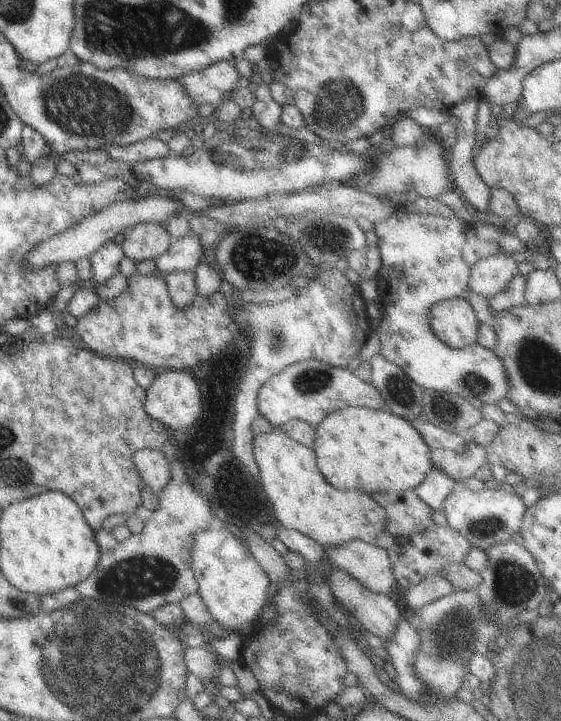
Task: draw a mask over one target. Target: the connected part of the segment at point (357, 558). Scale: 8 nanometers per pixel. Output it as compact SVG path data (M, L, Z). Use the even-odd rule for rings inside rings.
M350 540L342 546L324 550L334 568L348 572L370 591L388 597L398 587L391 562L392 552L362 540Z

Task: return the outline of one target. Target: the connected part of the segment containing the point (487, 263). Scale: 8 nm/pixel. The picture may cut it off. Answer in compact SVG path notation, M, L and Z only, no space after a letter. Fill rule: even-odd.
M498 254L480 259L472 267L469 292L480 293L491 299L510 284L516 273L518 266L512 255Z

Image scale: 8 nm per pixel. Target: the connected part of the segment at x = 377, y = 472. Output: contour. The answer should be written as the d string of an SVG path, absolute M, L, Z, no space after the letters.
M349 406L332 412L315 427L316 440L313 449L316 452L318 470L326 482L343 491L356 489L371 495L373 492L397 493L401 490L412 490L426 478L432 465L432 450L422 435L410 421L388 410Z

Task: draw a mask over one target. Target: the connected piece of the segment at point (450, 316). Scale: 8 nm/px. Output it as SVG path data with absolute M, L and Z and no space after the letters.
M466 296L438 301L430 314L431 330L450 348L463 349L477 342L481 322Z

